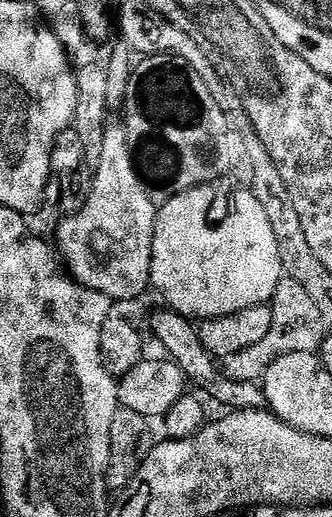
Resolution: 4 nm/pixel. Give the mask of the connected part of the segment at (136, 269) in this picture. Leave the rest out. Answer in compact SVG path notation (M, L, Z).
M108 125L103 132L103 151L99 165L94 167L95 179L91 190L86 191L83 207L76 214L68 214L62 220L54 241L57 250L65 259L66 269L74 281L85 288L101 292L115 302L142 298L151 286L151 265L153 264L153 238L155 236L155 215L157 204L151 199L147 185L139 177L139 168L129 141L126 125Z

